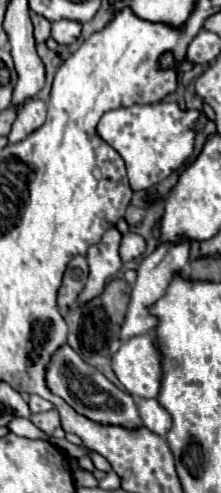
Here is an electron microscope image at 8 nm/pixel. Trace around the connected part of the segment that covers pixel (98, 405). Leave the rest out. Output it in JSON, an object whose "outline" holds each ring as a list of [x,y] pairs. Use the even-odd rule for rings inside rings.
{"outline":[[[63,345],[55,353],[55,357],[49,363],[45,379],[47,379],[49,389],[55,395],[63,397],[63,401],[69,403],[77,413],[85,415],[87,419],[93,419],[95,423],[113,423],[117,427],[141,427],[143,425],[137,405],[135,405],[135,399],[127,391],[115,387],[95,367],[87,365],[69,345]]]}

